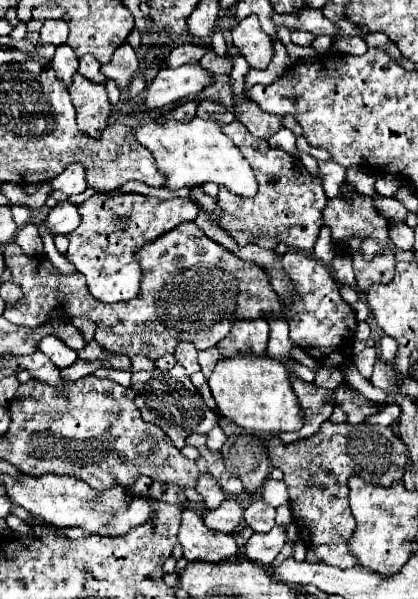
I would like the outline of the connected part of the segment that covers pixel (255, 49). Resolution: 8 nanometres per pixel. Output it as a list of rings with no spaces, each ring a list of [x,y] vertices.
[[[248,16],[232,30],[234,46],[252,68],[264,70],[274,56],[274,40],[260,28],[258,16]]]

